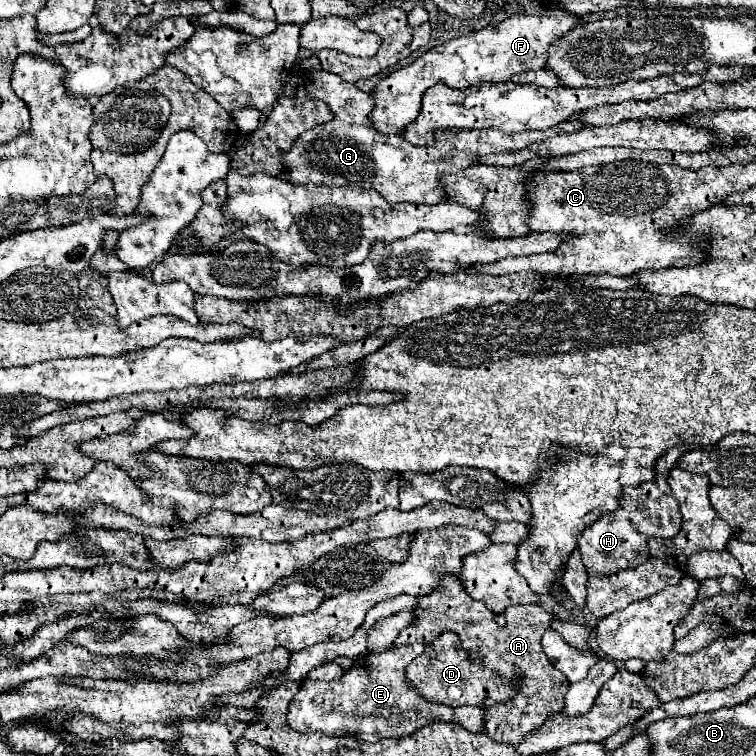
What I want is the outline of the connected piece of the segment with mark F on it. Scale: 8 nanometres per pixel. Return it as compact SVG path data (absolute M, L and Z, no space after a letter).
M548 5L546 13L540 15L512 15L504 19L496 27L484 27L460 39L446 41L438 47L432 47L428 53L418 57L412 65L406 65L386 79L380 81L374 89L374 109L370 121L380 133L392 135L400 133L404 125L412 123L420 113L420 99L422 93L438 83L444 81L450 87L464 89L468 85L480 85L484 81L510 81L514 73L522 71L538 71L546 65L548 45L552 41L566 35L576 25L576 17L566 13L562 7Z

